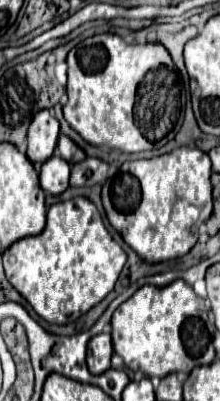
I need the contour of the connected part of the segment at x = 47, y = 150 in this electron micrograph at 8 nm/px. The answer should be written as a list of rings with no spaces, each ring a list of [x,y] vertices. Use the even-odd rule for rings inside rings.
[[[49,110],[39,112],[29,126],[27,158],[31,162],[49,160],[55,152],[57,138],[59,138],[59,120]]]

